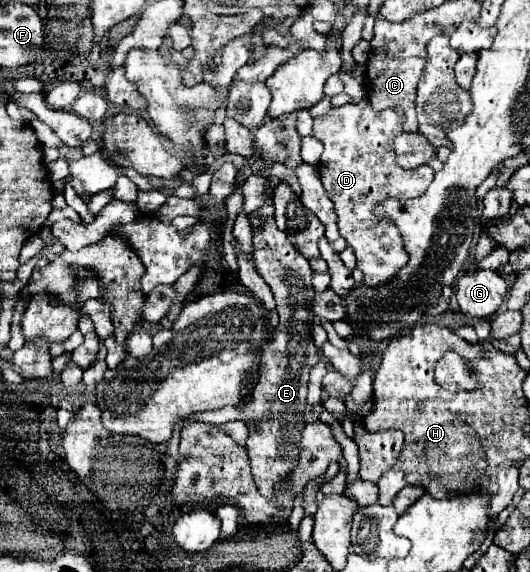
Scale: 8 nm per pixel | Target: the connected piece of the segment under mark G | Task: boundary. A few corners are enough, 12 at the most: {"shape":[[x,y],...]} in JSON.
{"shape":[[497,271],[465,273],[455,297],[475,319],[495,315],[507,295]]}

